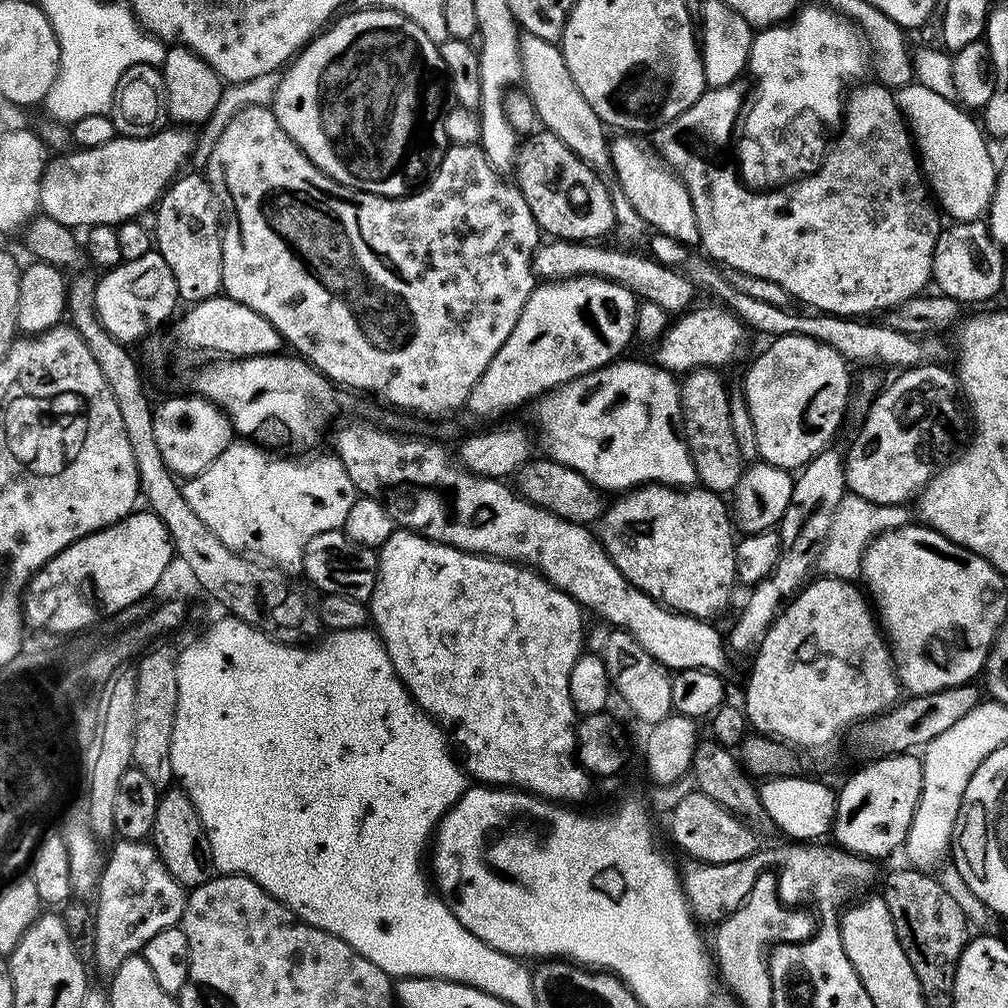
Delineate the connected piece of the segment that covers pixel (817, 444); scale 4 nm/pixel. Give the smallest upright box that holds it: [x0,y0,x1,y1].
[742,336,850,470]

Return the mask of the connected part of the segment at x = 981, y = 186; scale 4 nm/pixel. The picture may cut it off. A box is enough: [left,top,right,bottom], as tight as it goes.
[894,82,998,222]

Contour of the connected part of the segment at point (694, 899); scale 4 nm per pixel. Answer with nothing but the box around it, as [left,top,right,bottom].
[682,850,773,925]

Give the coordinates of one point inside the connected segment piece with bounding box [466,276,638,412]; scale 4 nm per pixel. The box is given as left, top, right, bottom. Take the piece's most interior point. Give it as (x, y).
(569, 328)

